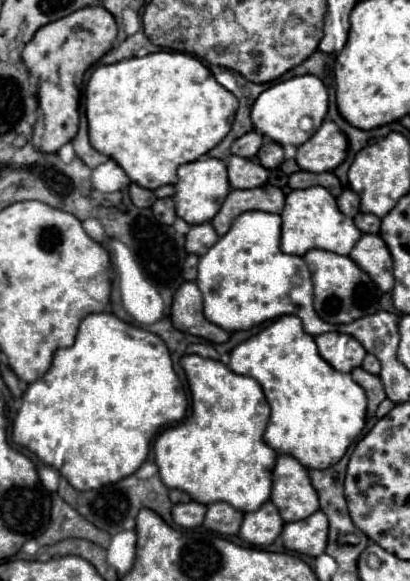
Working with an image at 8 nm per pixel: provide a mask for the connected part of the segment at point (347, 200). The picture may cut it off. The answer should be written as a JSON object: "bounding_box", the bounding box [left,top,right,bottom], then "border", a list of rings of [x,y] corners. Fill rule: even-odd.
{"bounding_box":[338,190,360,218],"border":[[[344,190],[340,196],[338,196],[338,208],[346,214],[346,216],[350,216],[350,218],[354,218],[358,212],[360,212],[360,200],[358,200],[358,194],[356,192],[352,192],[352,190]]]}

